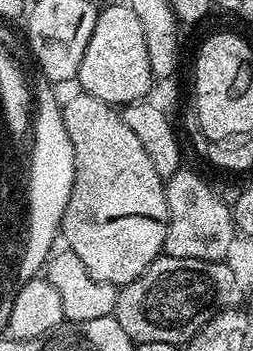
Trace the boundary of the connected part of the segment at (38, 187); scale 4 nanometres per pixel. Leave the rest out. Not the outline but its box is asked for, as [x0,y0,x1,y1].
[31,74,74,262]

